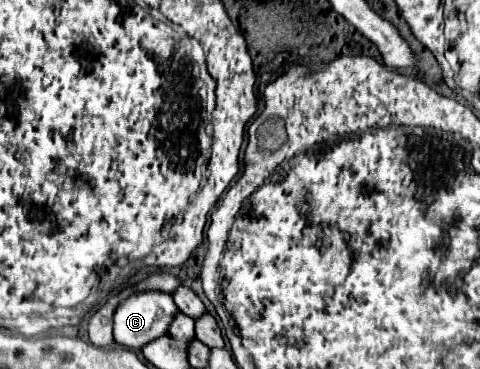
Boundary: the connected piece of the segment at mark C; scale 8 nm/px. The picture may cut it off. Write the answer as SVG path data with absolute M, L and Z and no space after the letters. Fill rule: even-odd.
M146 290L146 292L136 292L122 300L114 312L114 340L126 348L142 348L150 340L162 336L162 332L168 330L174 314L178 312L172 296L168 292L158 292L158 290Z

